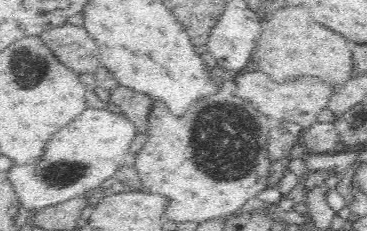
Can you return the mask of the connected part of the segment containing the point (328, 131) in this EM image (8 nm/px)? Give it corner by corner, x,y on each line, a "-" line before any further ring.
319,121
303,131
298,141
305,147
306,152
311,154
332,153
341,142
334,122

